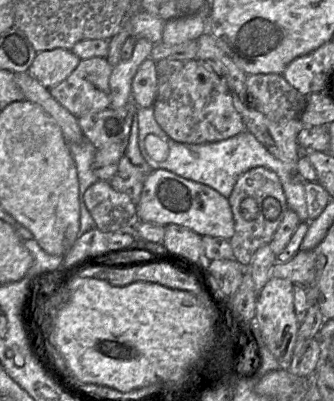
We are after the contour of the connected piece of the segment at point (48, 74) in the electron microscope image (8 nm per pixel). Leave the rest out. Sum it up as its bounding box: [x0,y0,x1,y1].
[28,49,81,88]

